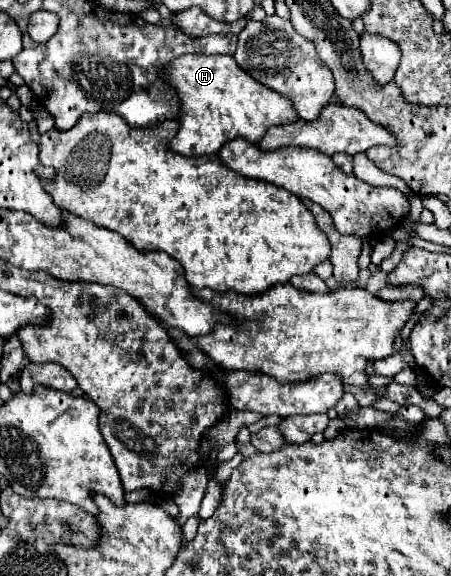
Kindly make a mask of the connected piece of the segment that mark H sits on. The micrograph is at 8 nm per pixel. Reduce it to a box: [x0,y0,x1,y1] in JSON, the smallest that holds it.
[162,54,298,158]

